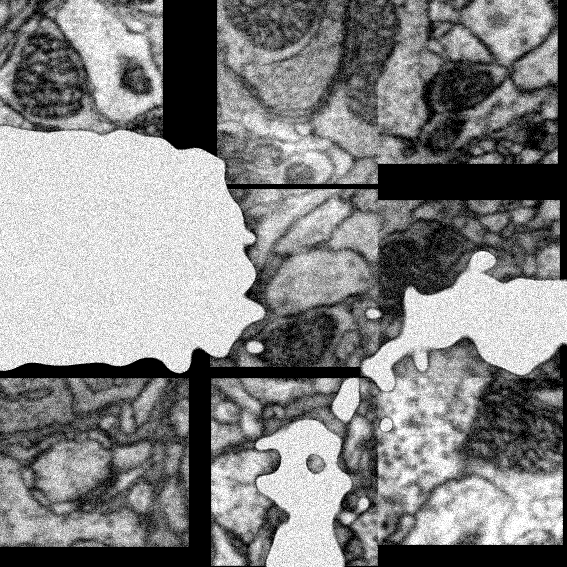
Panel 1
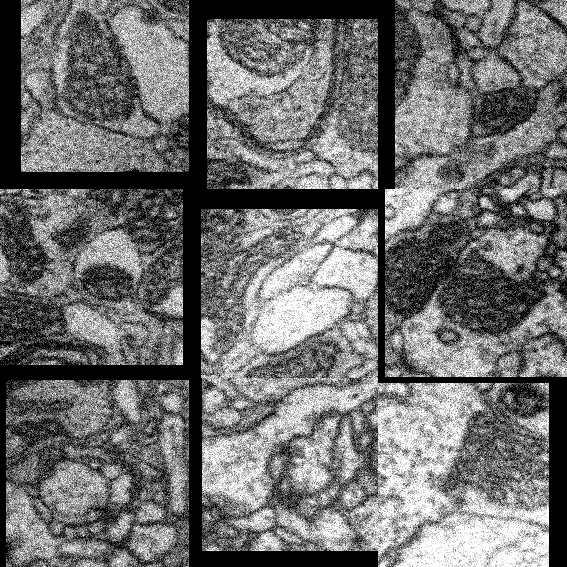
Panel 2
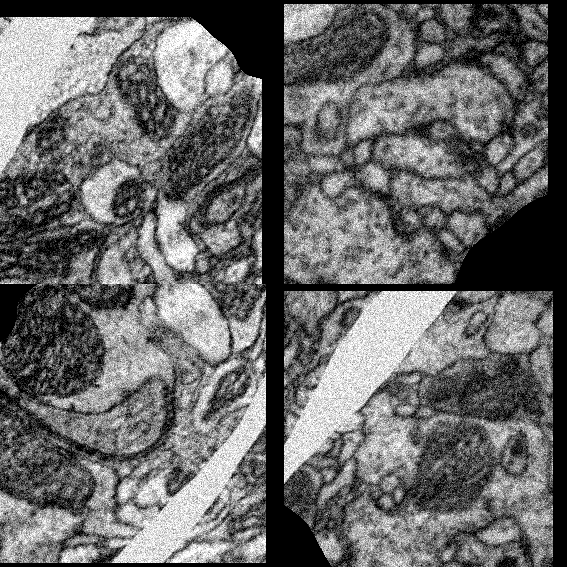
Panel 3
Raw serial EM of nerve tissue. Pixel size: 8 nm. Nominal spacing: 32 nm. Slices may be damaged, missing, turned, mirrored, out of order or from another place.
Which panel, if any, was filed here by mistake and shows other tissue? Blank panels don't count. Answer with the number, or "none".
none

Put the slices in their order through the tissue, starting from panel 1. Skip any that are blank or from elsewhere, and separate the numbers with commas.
1, 2, 3

